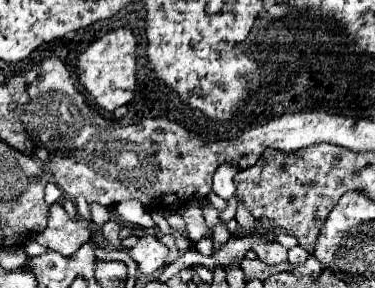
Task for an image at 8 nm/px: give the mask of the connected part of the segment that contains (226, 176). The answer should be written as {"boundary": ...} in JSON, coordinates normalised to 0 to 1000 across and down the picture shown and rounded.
{"boundary":[[[587,580],[576,601],[571,601],[571,649],[565,649],[565,670],[576,670],[581,684],[592,691],[624,691],[624,663],[629,663],[629,642],[624,642],[624,580]]]}

